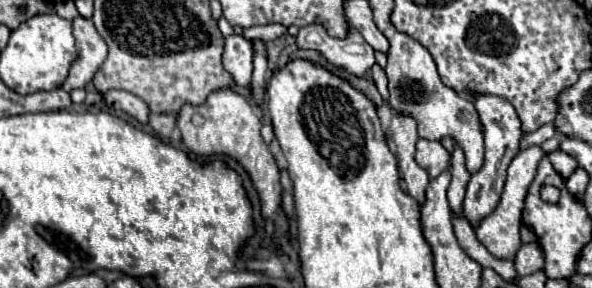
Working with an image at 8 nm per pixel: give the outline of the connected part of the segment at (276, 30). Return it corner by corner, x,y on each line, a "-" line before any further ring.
266,24
266,26
252,26
252,28
244,30
244,36
246,36
248,40
260,38
260,40
268,42
268,40
276,40
276,38
284,36
286,32
288,32
288,28
282,26
282,24

